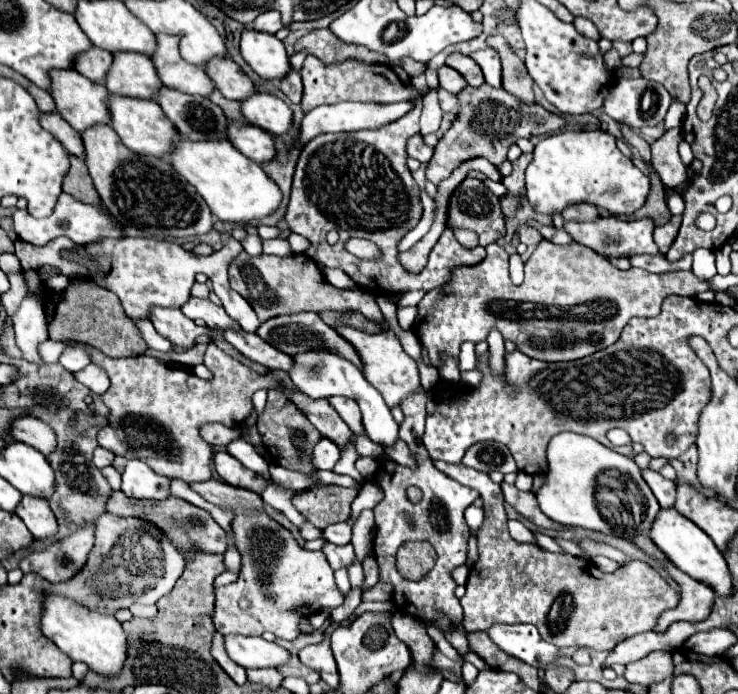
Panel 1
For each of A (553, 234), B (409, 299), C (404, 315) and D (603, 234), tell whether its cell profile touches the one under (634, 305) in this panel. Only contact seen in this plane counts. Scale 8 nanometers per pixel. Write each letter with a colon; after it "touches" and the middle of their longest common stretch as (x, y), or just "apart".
A: touches (557, 242)
B: touches (420, 299)
C: touches (414, 318)
D: touches (590, 248)

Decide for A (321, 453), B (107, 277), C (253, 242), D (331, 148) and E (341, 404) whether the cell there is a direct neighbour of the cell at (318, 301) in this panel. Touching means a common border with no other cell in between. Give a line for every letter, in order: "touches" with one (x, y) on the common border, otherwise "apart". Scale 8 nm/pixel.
A: apart
B: touches (237, 291)
C: touches (251, 255)
D: touches (367, 290)
E: apart

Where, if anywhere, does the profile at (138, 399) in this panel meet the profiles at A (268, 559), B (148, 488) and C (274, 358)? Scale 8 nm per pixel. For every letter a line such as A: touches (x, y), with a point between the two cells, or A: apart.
A: touches (201, 482)
B: touches (150, 467)
C: touches (278, 369)

